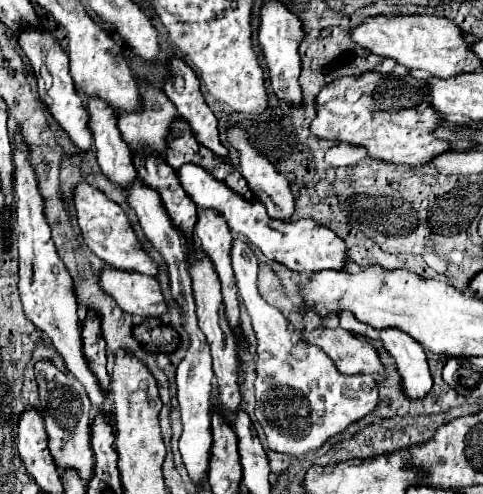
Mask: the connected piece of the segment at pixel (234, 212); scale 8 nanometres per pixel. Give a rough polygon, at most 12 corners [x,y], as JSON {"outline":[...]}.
{"outline":[[179,169],[197,209],[293,271],[343,269],[345,243],[313,219],[281,223],[263,203]]}

